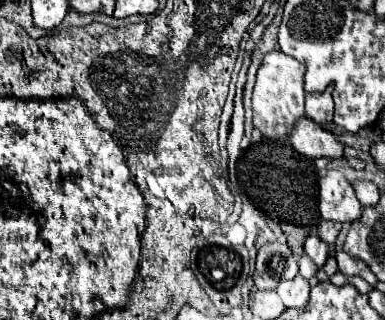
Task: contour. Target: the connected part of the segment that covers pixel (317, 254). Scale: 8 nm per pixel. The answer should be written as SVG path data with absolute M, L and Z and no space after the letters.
M310 234L310 236L306 238L304 252L314 260L314 264L316 264L318 268L322 268L324 262L326 262L326 258L328 258L328 244L322 242L322 240L318 238L318 234Z

